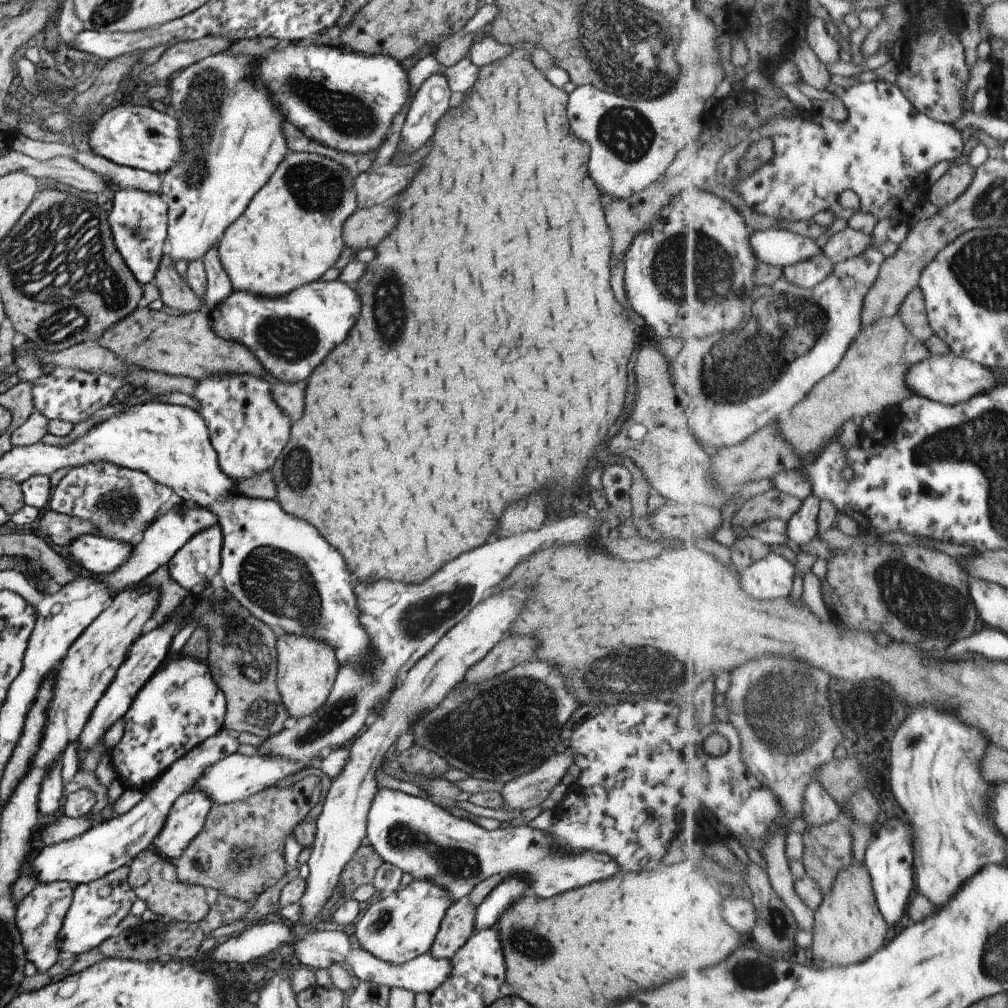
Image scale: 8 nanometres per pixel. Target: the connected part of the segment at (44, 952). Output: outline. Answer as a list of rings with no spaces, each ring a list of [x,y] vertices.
[[[68,881],[38,883],[20,902],[17,903],[16,924],[21,934],[25,957],[35,964],[38,972],[46,972],[58,960],[61,950],[58,935],[63,920],[73,899],[74,885]]]

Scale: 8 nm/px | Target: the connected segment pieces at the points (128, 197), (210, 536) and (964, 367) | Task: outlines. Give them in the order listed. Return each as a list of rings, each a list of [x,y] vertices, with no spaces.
[[[136,189],[116,191],[114,194],[113,209],[107,216],[112,236],[118,252],[140,284],[146,284],[156,278],[162,255],[167,251],[167,212],[167,204],[157,194],[145,193]]]
[[[218,524],[199,530],[167,563],[171,577],[189,592],[210,584],[221,565],[222,543]]]
[[[950,352],[949,355],[932,355],[910,369],[908,382],[909,387],[918,395],[946,405],[957,405],[972,400],[986,390],[992,390],[994,386],[997,388],[998,385],[1002,385],[1000,378],[996,380],[992,372],[999,371],[991,370],[972,359]]]

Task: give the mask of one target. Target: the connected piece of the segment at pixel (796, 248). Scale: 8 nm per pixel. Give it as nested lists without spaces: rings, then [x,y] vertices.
[[[787,227],[753,232],[752,244],[760,262],[783,269],[814,258],[824,251],[816,244],[816,239],[796,234]]]

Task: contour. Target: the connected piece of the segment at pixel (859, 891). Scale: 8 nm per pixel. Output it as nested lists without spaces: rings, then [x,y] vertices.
[[[856,863],[841,870],[836,879],[833,891],[825,896],[824,904],[817,910],[817,923],[814,932],[815,943],[813,944],[813,954],[828,966],[850,966],[868,961],[880,948],[886,946],[890,934],[890,924],[886,922],[886,917],[882,912],[880,902],[875,889],[873,874],[867,865]]]

